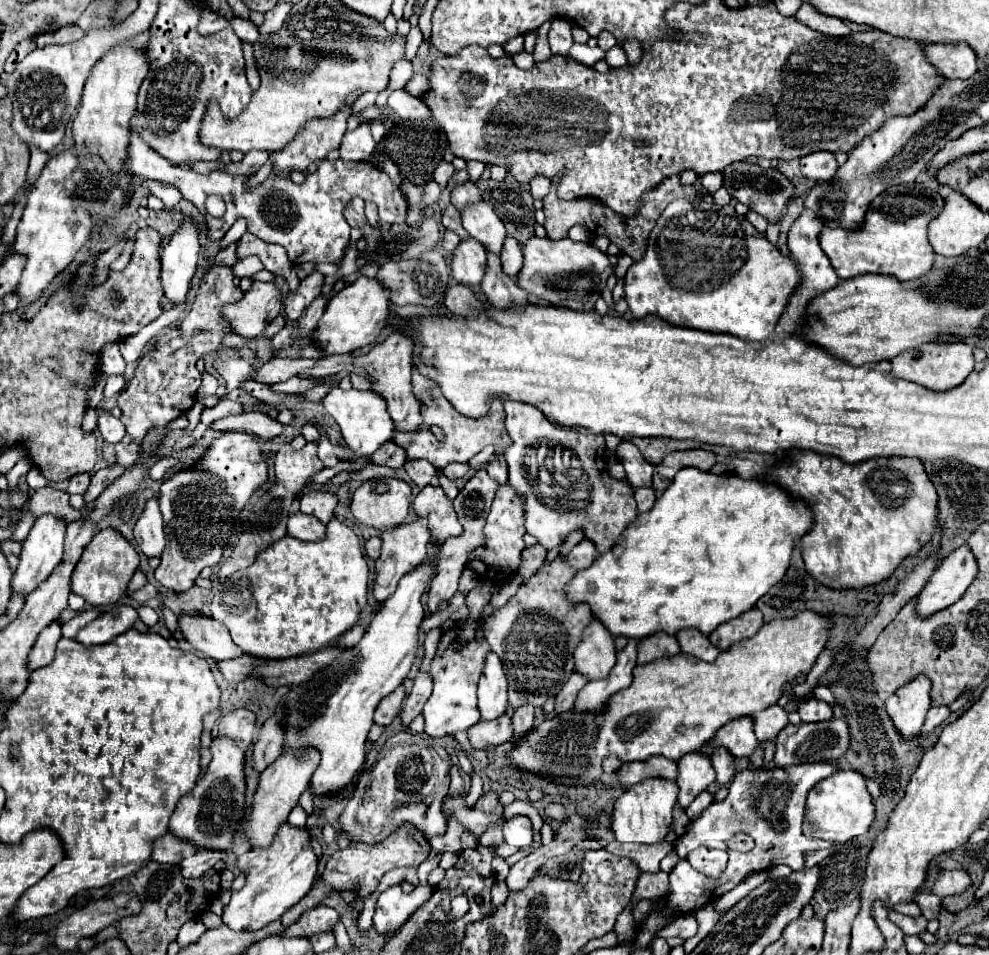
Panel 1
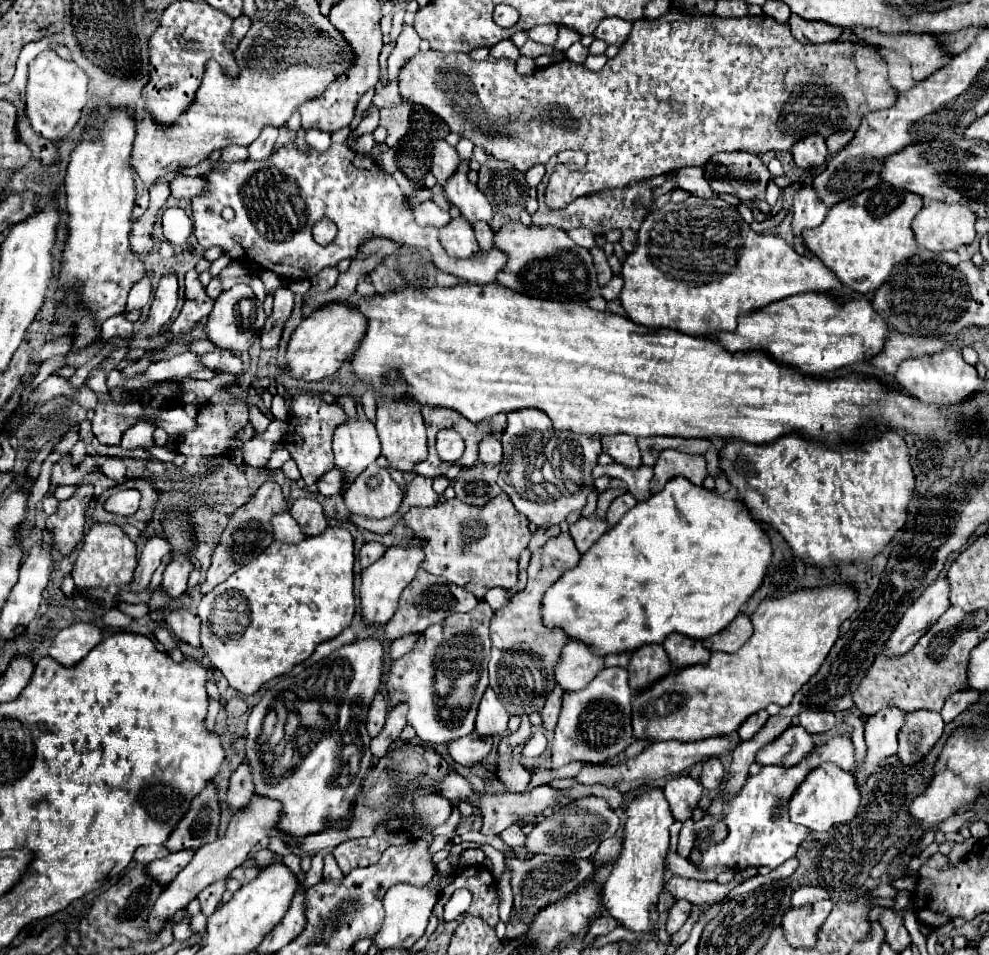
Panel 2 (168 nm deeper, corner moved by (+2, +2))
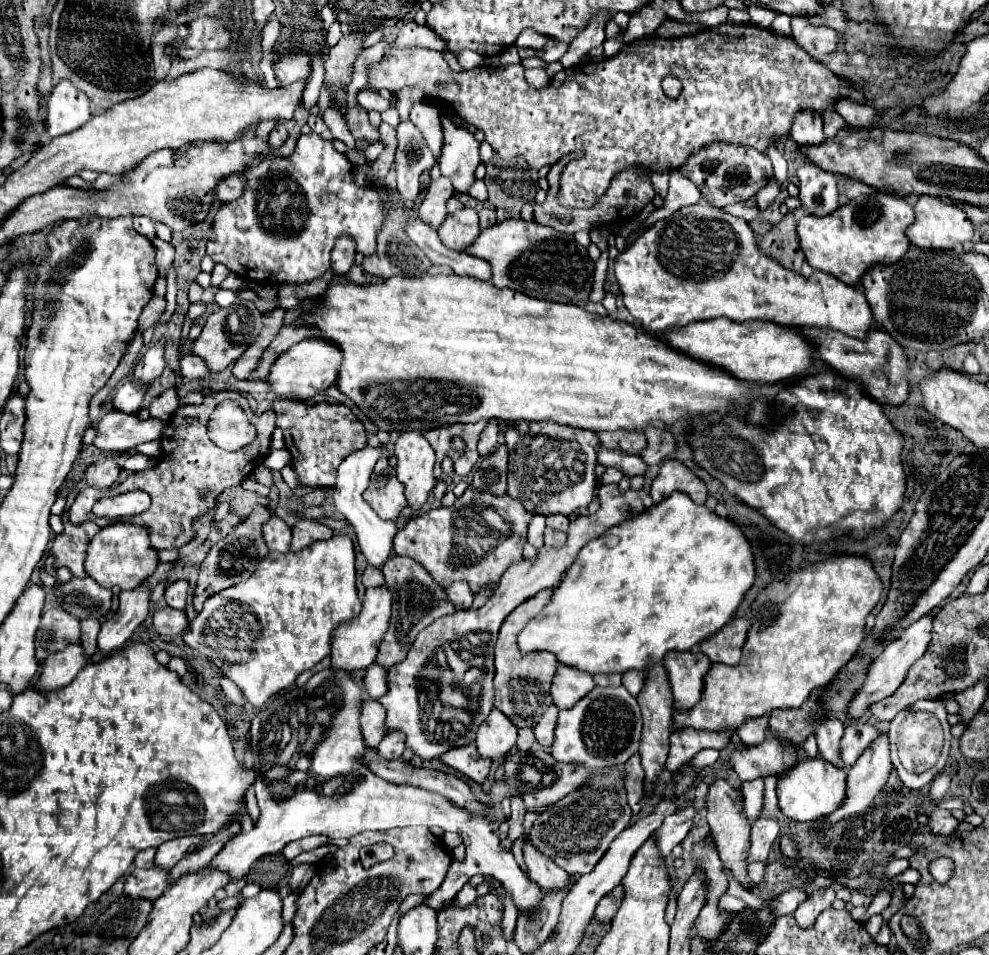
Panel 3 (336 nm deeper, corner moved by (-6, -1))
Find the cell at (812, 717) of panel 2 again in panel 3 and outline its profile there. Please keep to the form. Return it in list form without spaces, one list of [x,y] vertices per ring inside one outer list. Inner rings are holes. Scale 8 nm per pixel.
[[[837,718],[825,720],[823,724],[819,724],[815,738],[817,738],[821,758],[831,762],[833,766],[845,770],[845,762],[841,762],[841,756],[839,756],[839,742],[843,738],[843,730],[845,730],[845,724],[841,720],[837,720]]]

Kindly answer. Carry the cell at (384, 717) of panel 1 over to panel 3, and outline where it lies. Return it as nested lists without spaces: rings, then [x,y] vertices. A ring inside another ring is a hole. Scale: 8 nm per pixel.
[[[363,696],[363,704],[361,704],[361,736],[365,740],[367,746],[377,746],[383,736],[383,722],[385,722],[385,710],[379,706],[377,700],[371,700],[367,696]]]

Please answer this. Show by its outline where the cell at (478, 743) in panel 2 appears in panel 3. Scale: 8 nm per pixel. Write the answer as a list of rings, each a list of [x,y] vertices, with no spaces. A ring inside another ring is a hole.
[[[463,746],[463,748],[451,748],[447,754],[441,756],[441,762],[449,768],[455,768],[457,772],[465,774],[467,778],[471,778],[477,784],[483,784],[489,770],[491,770],[491,762],[487,762],[485,758],[479,758],[475,746]]]

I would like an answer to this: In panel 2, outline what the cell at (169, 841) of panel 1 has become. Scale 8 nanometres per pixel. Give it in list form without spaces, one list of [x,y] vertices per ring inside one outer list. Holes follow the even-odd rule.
[[[145,845],[145,847],[139,847],[135,851],[135,861],[137,863],[151,863],[155,859],[163,859],[169,853],[171,851],[165,845]]]

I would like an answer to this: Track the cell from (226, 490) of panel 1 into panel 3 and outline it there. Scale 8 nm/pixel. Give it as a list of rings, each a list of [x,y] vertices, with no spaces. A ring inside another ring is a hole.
[[[173,582],[165,588],[165,602],[171,606],[171,608],[179,608],[179,610],[185,610],[185,600],[187,600],[187,590],[189,590],[189,584],[187,582]]]

